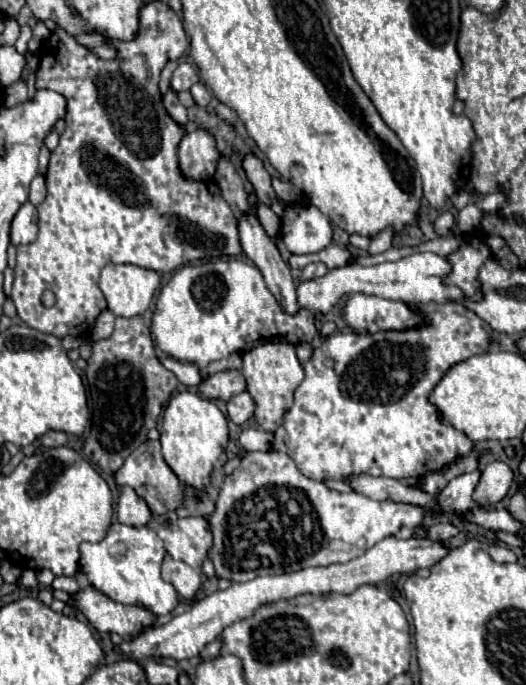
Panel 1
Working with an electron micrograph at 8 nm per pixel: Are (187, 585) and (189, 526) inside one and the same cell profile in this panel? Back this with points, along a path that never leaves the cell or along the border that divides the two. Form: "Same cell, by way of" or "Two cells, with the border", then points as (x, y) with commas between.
Two cells, with the border (167, 554), (170, 554), (174, 559), (184, 561), (184, 563), (187, 563), (192, 567), (201, 568)

